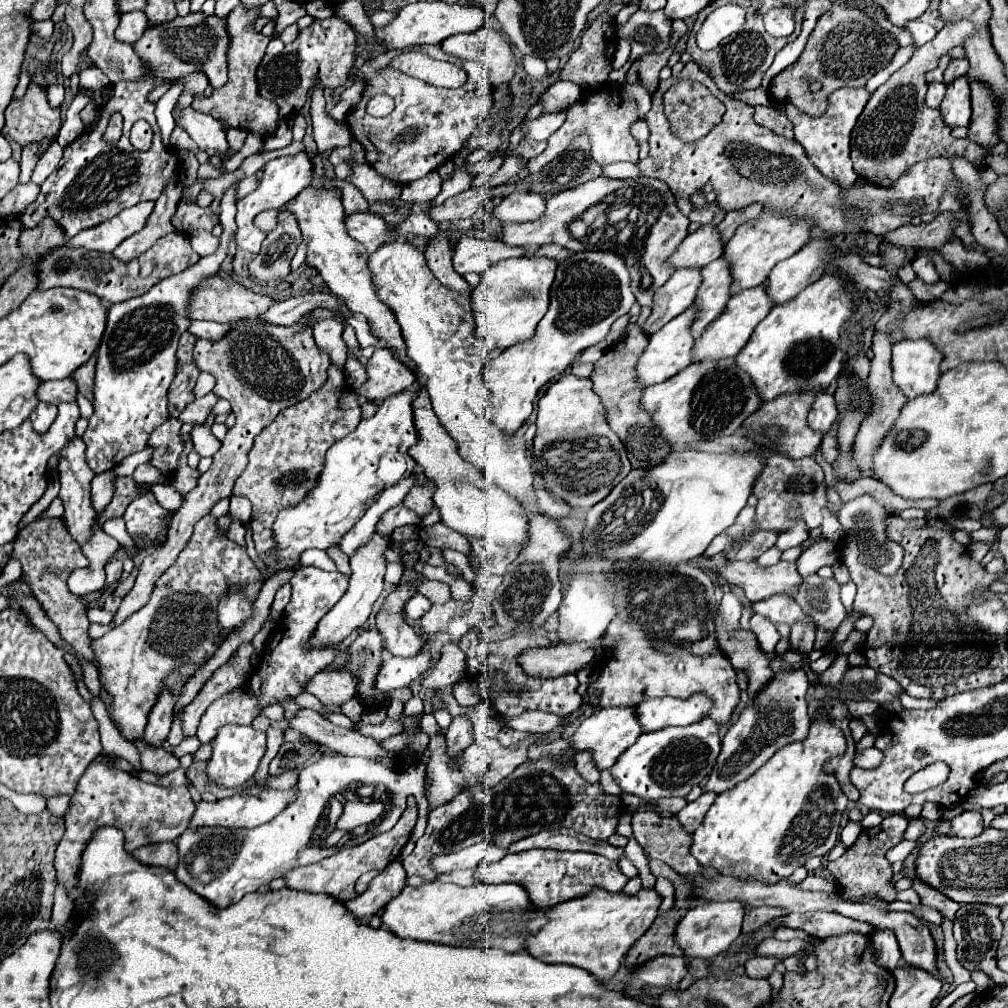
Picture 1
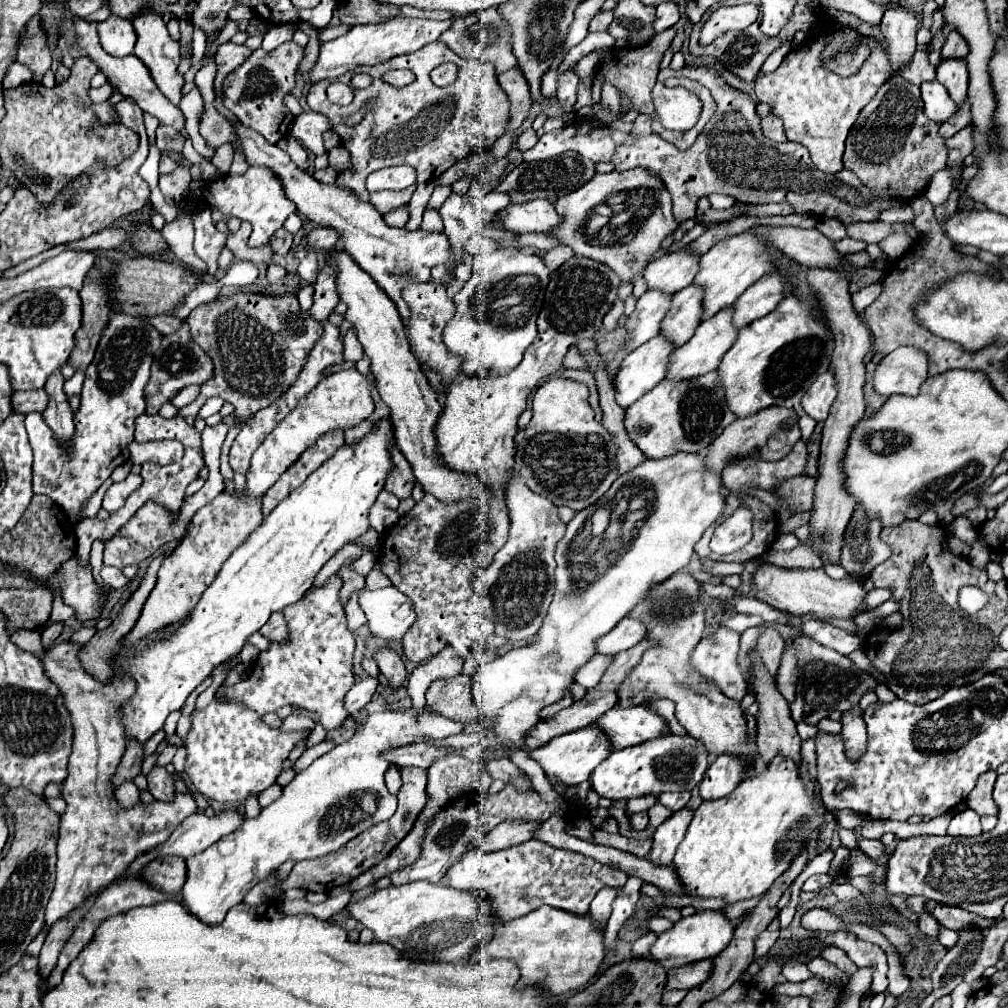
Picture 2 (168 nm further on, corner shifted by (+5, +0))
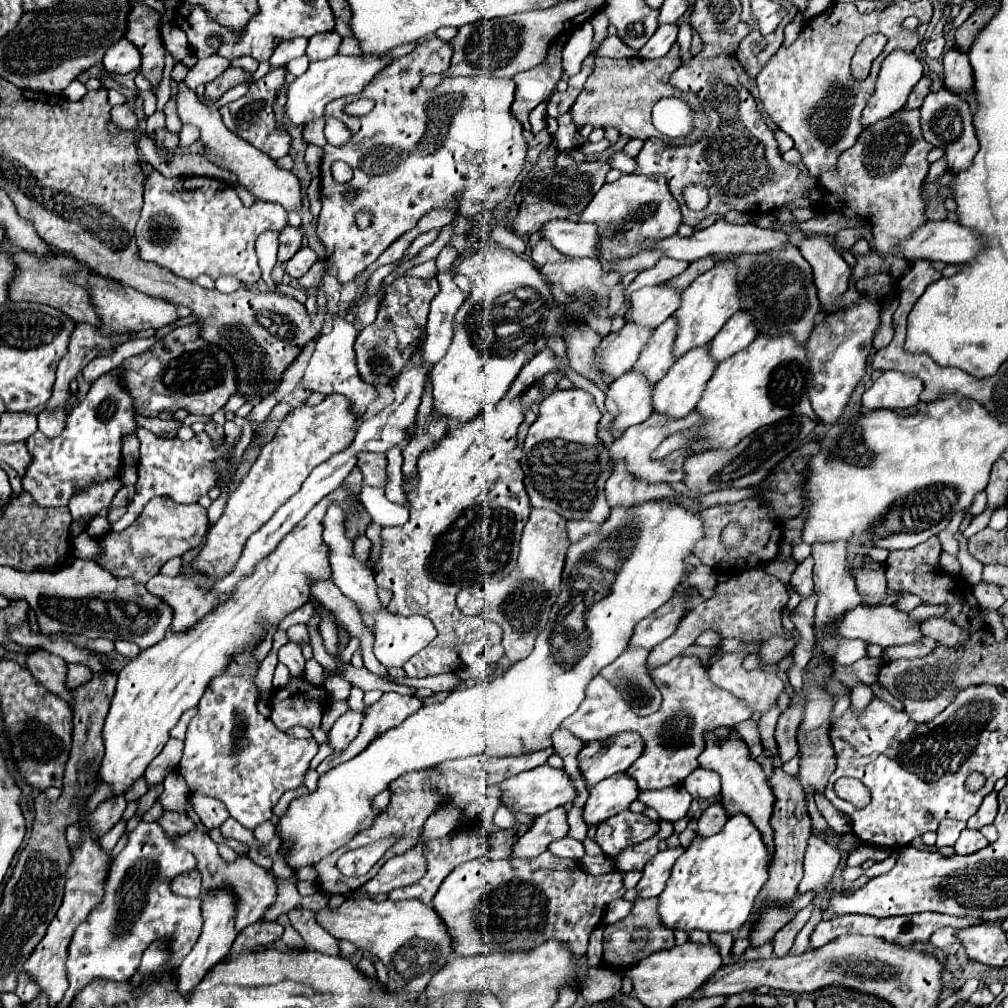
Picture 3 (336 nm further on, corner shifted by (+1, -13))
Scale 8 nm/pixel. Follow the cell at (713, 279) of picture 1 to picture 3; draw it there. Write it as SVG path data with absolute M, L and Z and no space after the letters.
M667 318L661 326L653 330L653 336L647 340L647 346L643 348L639 360L633 366L633 370L639 370L651 384L657 384L675 362L675 358L671 356L675 334L677 322L675 318Z

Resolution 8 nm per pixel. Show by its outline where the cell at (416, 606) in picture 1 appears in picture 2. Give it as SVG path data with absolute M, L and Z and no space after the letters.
M395 587L377 591L359 589L359 605L367 615L369 631L383 637L389 645L399 641L415 621L415 609L409 597L403 597Z

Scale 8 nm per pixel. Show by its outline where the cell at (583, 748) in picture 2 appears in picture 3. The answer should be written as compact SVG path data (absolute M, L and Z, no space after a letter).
M549 764L521 772L517 776L511 776L511 778L503 780L499 786L501 786L501 806L509 808L511 812L525 814L525 816L541 816L541 814L545 814L553 808L565 806L567 802L573 802L577 798L571 776L565 770L551 768Z

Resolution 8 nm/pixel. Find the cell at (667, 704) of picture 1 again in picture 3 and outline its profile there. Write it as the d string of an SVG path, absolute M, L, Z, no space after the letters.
M633 732L615 734L599 744L589 742L577 754L579 772L585 778L585 782L593 786L603 778L627 770L627 766L631 766L631 762L639 758L641 750L643 750L641 738L639 734Z

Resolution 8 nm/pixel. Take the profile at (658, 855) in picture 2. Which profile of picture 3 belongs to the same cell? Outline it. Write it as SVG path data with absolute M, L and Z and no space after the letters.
M667 848L653 856L653 860L645 866L639 884L635 886L639 898L657 898L663 892L665 882L669 880L671 874L671 866L681 854L683 848Z

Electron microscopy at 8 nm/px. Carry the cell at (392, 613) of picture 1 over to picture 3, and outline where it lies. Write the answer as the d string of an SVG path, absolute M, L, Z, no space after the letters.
M385 692L373 706L367 708L361 730L357 734L357 738L339 754L333 754L329 758L325 758L319 766L317 772L319 774L327 774L331 768L355 758L359 752L363 752L363 748L369 746L369 742L373 742L379 734L399 726L401 722L405 722L411 714L415 714L425 702L415 695L401 695L395 692Z

